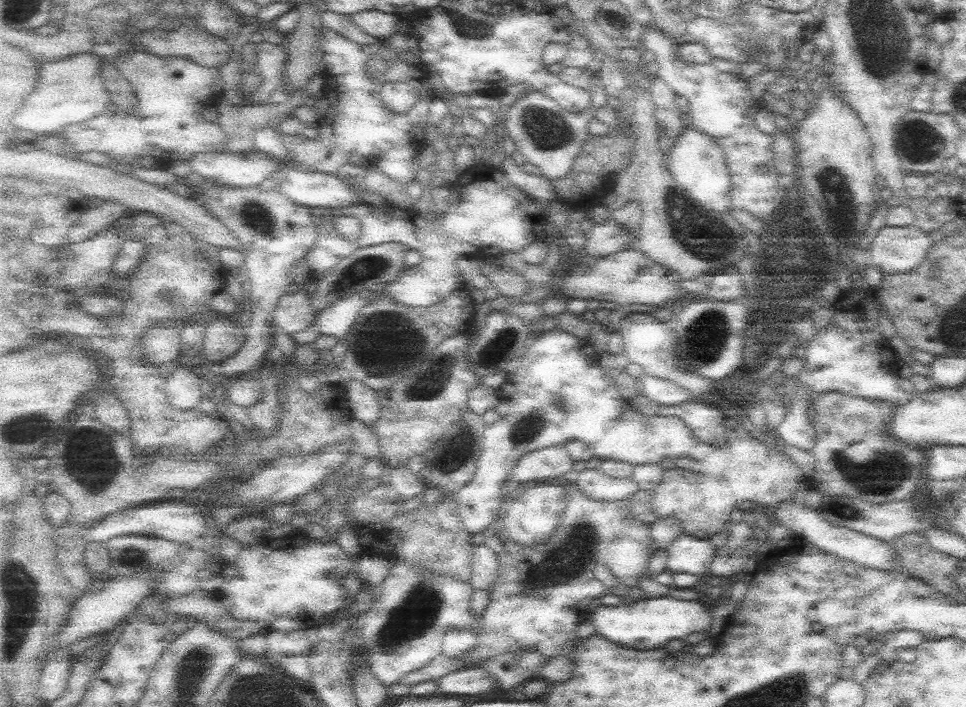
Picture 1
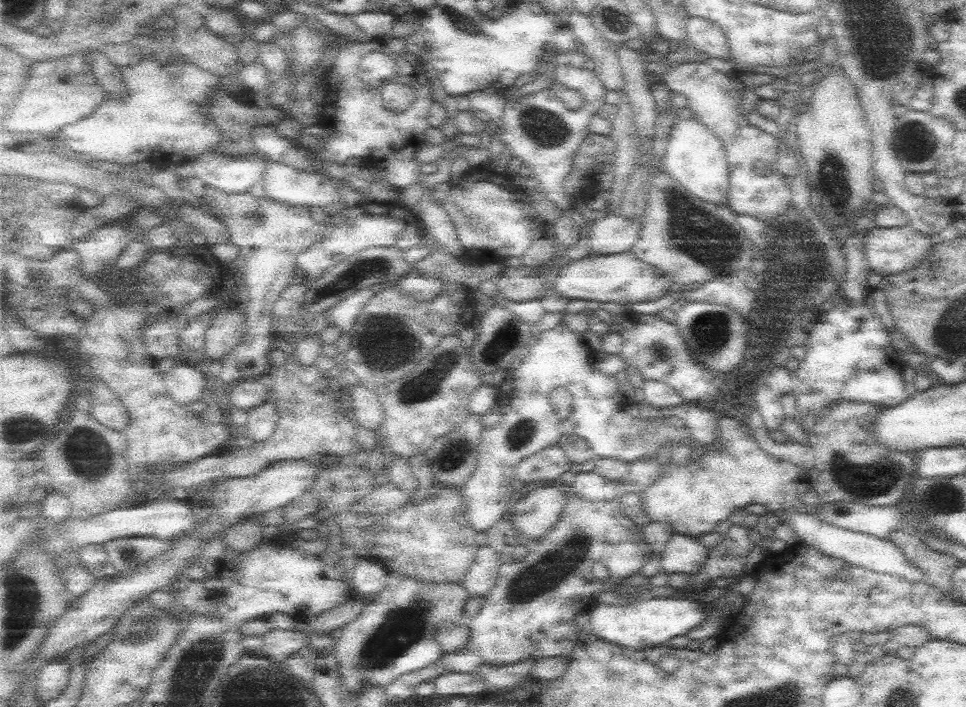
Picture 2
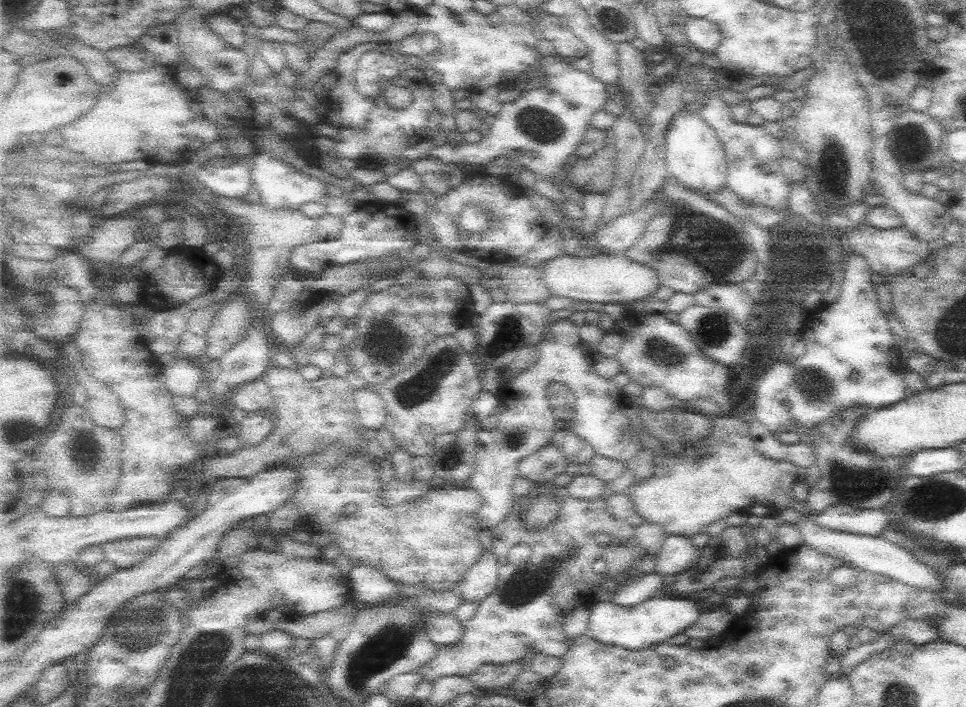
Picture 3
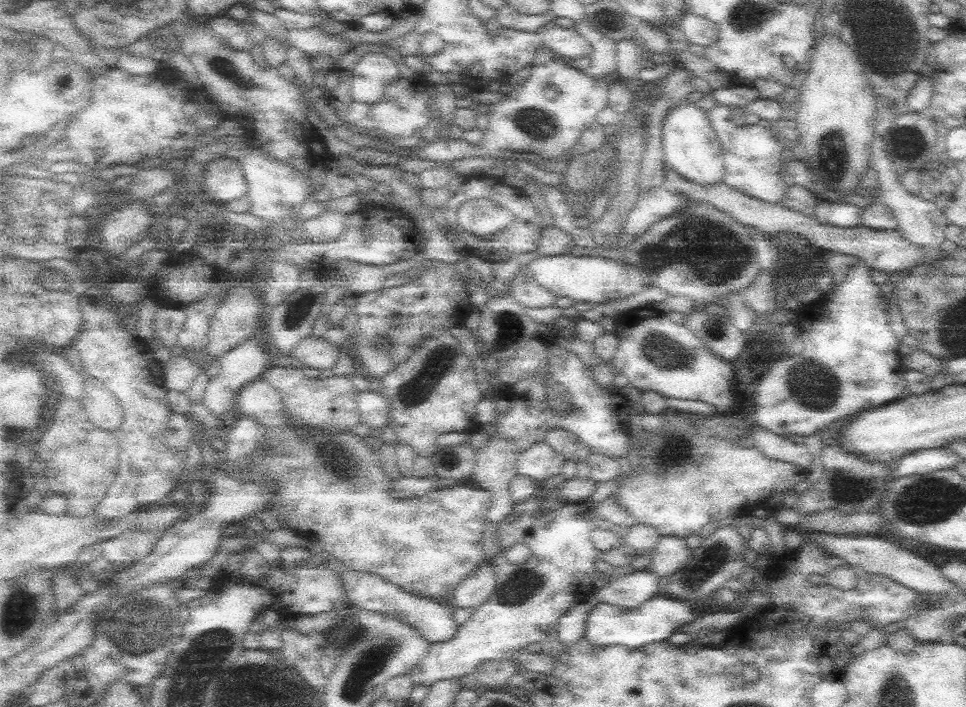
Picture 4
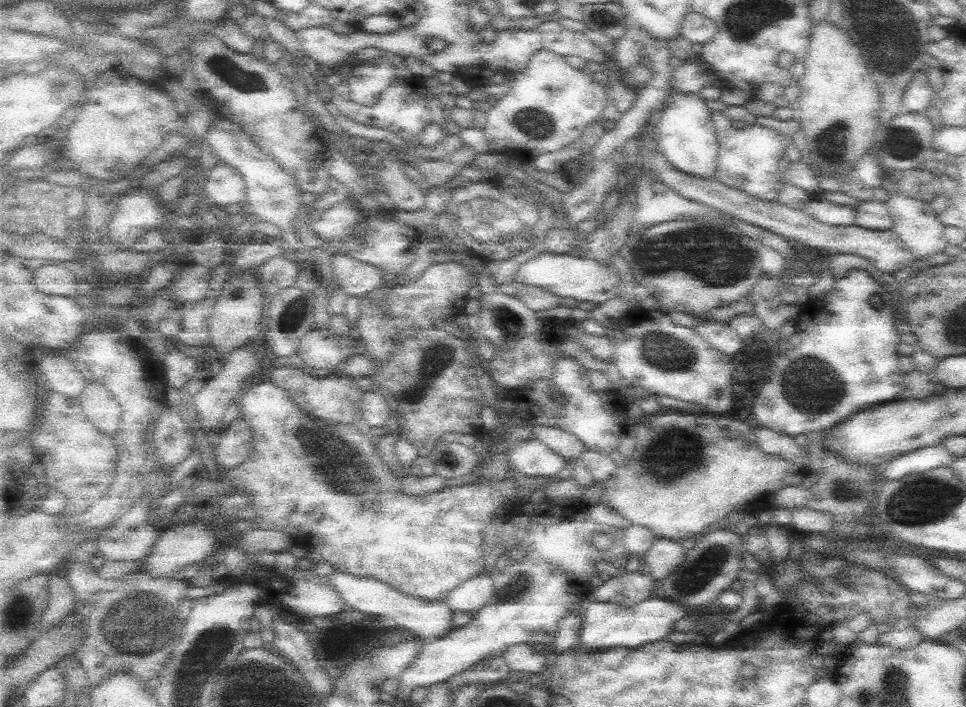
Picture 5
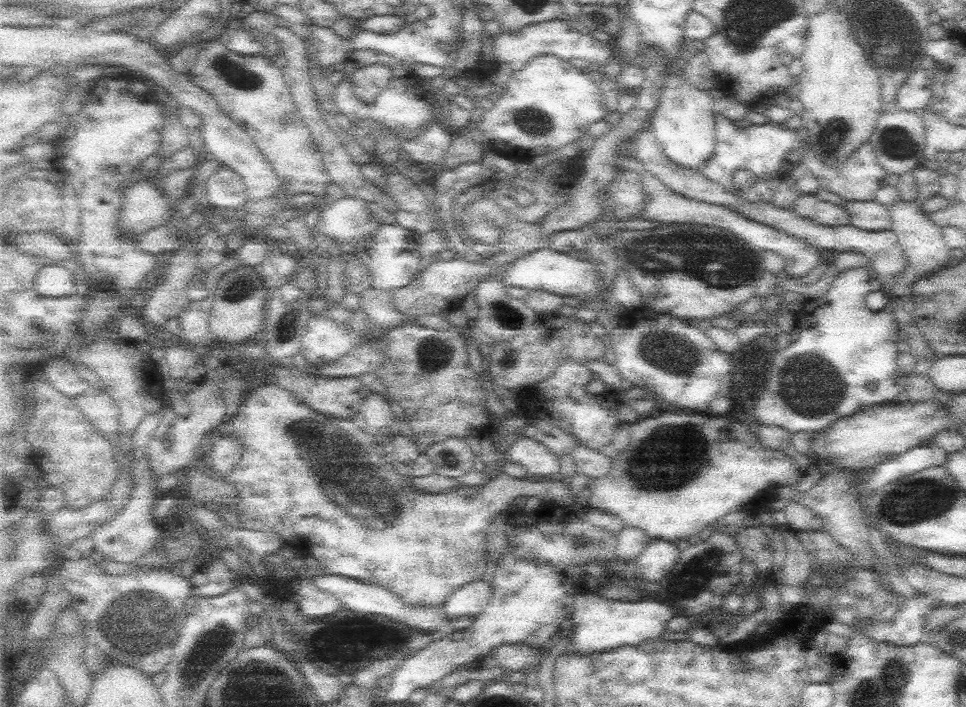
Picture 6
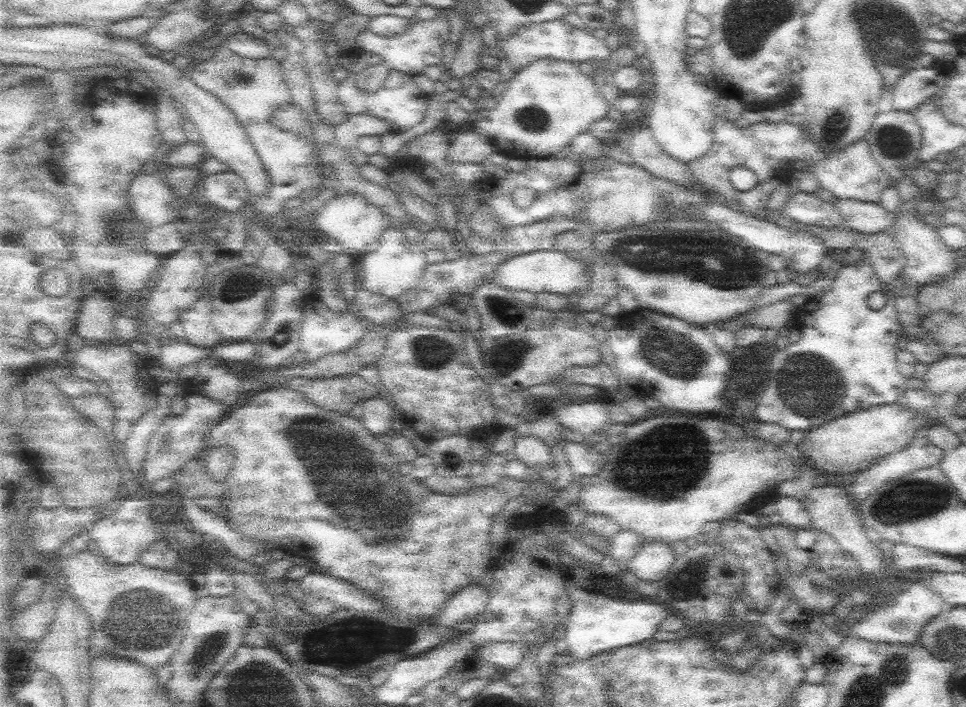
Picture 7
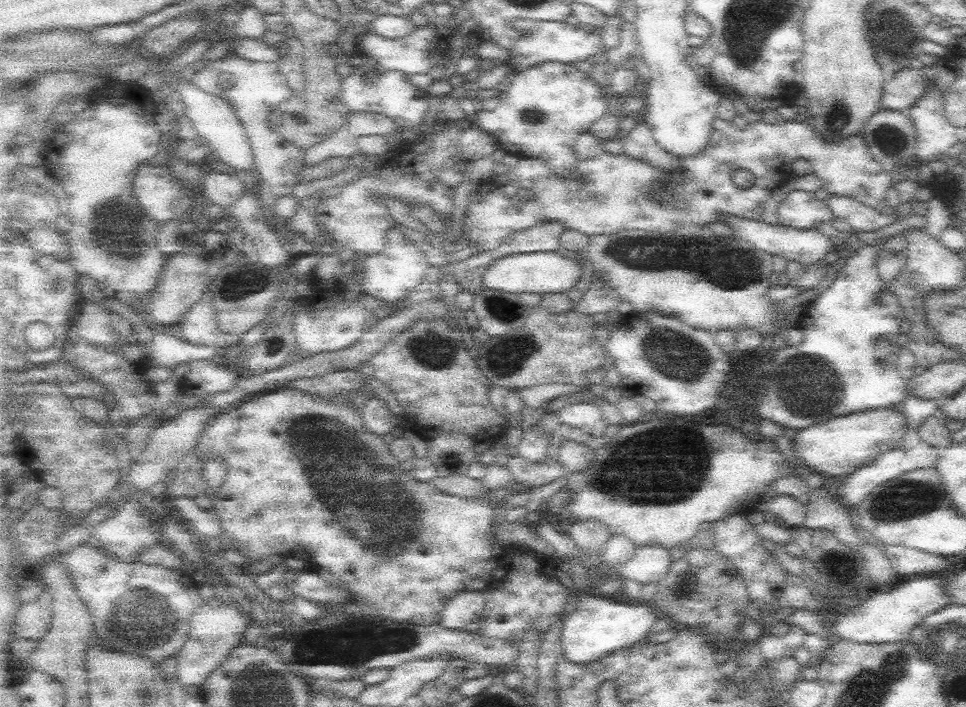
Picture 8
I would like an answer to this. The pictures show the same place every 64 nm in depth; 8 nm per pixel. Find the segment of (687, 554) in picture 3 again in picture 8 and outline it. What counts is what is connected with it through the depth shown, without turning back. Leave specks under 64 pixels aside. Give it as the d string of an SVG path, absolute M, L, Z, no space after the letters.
M659 545L638 548L632 558L621 568L620 578L636 580L642 585L657 584L670 570L673 560L670 552Z

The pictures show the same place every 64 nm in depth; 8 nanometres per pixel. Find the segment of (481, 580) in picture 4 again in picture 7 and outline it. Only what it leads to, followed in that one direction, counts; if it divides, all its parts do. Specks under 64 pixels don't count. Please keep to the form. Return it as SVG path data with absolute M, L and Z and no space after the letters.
M478 583L462 588L446 602L438 624L445 628L455 627L466 620L475 621L486 608L489 598L489 590Z

